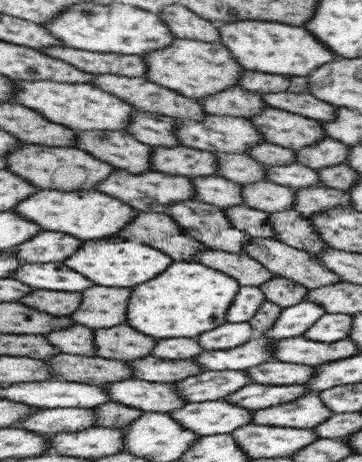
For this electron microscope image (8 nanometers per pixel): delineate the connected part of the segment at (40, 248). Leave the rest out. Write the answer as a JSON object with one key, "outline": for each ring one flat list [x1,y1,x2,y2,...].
{"outline":[[40,230,40,234,16,246,16,258,22,262,60,262,66,260,74,250,78,250,80,240,68,234,54,234,50,230]]}

